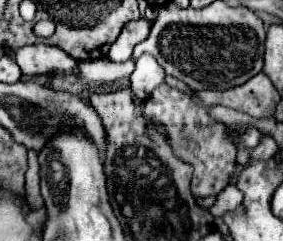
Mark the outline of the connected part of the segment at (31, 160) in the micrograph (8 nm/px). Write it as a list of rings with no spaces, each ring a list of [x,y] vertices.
[[[30,150],[28,152],[28,172],[26,172],[26,198],[28,198],[28,206],[34,208],[34,210],[38,210],[38,208],[44,206],[42,196],[40,196],[38,174],[40,174],[38,158],[36,158],[36,152]]]

